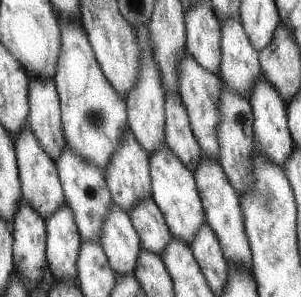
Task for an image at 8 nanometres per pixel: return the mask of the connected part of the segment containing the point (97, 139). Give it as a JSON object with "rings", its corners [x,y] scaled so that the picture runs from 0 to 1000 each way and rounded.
{"rings":[[[243,64],[193,71],[193,84],[203,98],[203,152],[176,273],[216,481],[243,515],[322,556],[349,596],[349,562],[389,502],[402,434],[425,428],[412,333],[336,246],[272,84]]]}

